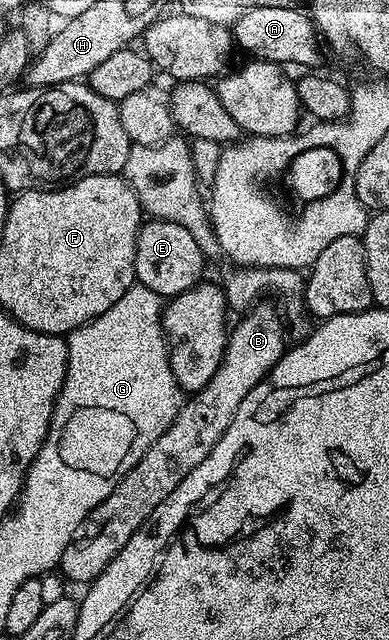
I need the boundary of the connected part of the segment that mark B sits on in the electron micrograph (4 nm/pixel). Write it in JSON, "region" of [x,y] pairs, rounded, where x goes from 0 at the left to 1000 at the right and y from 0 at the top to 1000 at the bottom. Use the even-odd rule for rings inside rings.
{"region":[[[640,486],[617,498],[609,509],[591,513],[578,536],[578,559],[563,567],[553,586],[542,586],[542,598],[506,614],[494,616],[468,631],[460,648],[450,648],[450,661],[378,698],[368,717],[244,792],[219,806],[219,814],[203,817],[203,830],[172,848],[172,861],[162,861],[162,873],[152,884],[177,908],[201,908],[208,917],[226,916],[257,895],[326,855],[326,842],[378,817],[388,798],[542,711],[542,698],[573,686],[573,673],[594,667],[594,655],[604,655],[604,642],[614,642],[614,630],[635,623],[635,617],[674,592],[712,570],[712,563],[738,550],[733,539],[733,517],[738,508],[720,495],[689,495],[681,489]]]}

